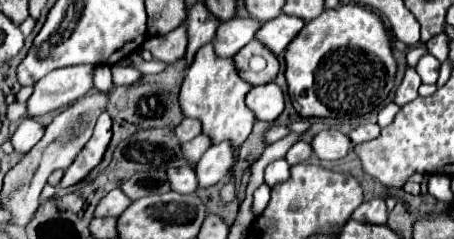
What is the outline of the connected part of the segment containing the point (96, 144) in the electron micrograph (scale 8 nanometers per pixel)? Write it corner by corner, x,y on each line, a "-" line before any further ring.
102,113
96,123
96,133
80,151
80,155
76,155
74,163
66,169
60,187
72,187
80,183
84,177
88,177
88,173
102,161
110,139
112,139
112,119
108,113

